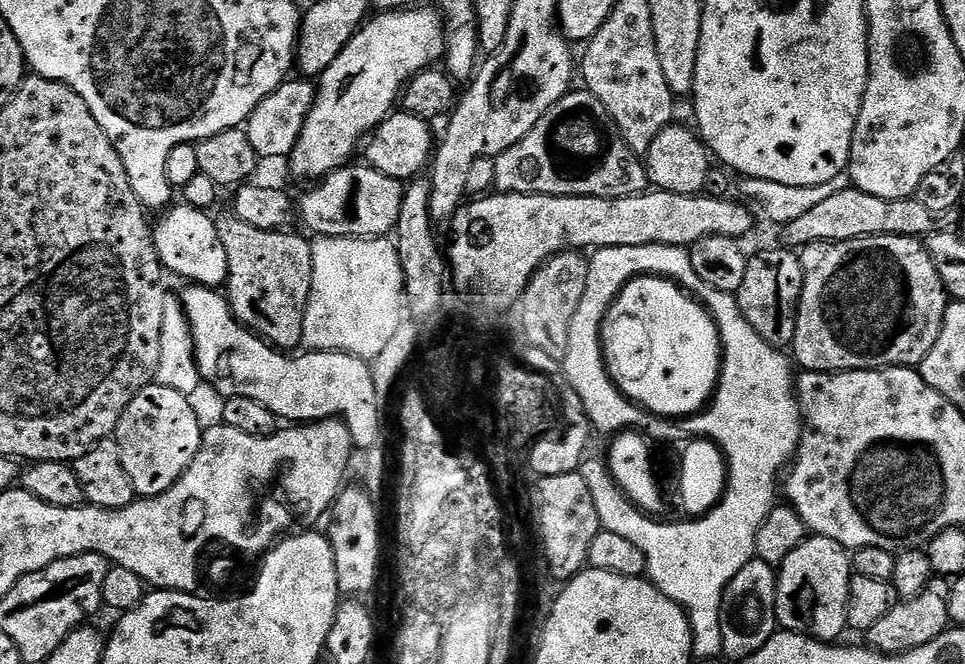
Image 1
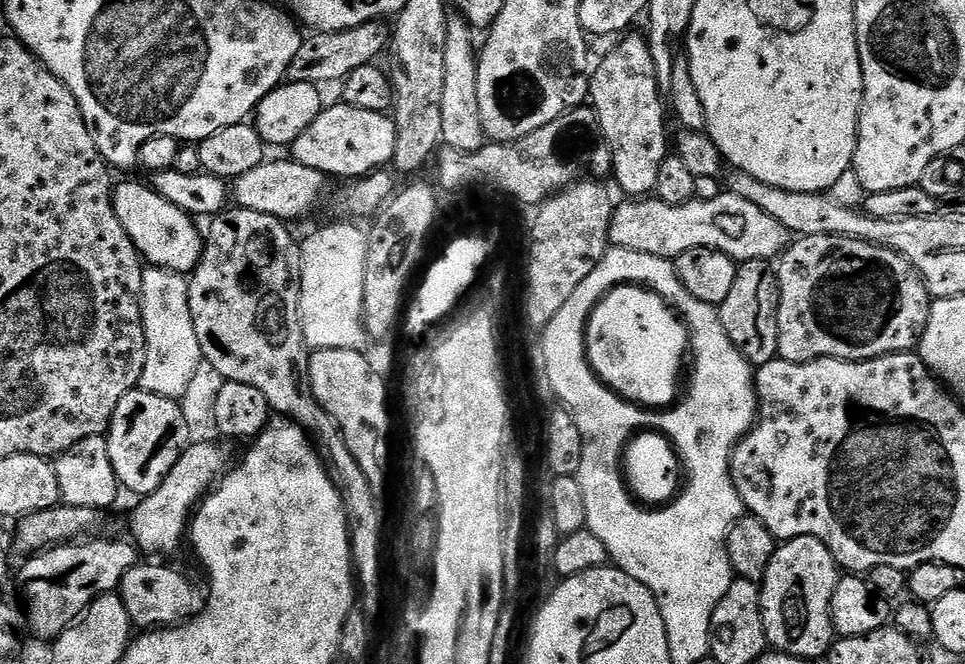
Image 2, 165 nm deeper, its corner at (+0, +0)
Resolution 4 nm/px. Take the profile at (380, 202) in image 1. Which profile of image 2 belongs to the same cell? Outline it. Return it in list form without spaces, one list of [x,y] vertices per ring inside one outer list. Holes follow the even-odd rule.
[[[294,158],[272,161],[265,159],[263,164],[254,166],[254,170],[242,174],[231,181],[230,196],[239,207],[249,208],[258,214],[277,216],[279,220],[293,222],[304,216],[316,204],[316,199],[324,192],[326,177],[318,170],[310,170],[310,166],[302,166]]]

